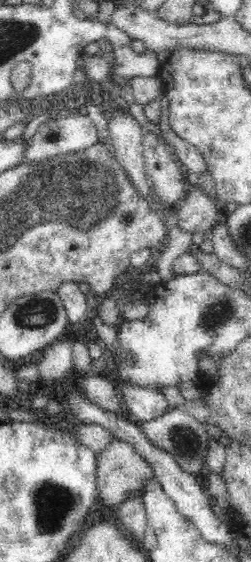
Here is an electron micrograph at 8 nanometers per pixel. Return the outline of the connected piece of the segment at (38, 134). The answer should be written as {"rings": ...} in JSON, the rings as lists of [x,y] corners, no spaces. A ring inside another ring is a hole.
{"rings":[[[70,110],[66,118],[50,118],[31,137],[25,150],[25,163],[43,163],[44,159],[84,150],[98,143],[98,130],[84,112]]]}

